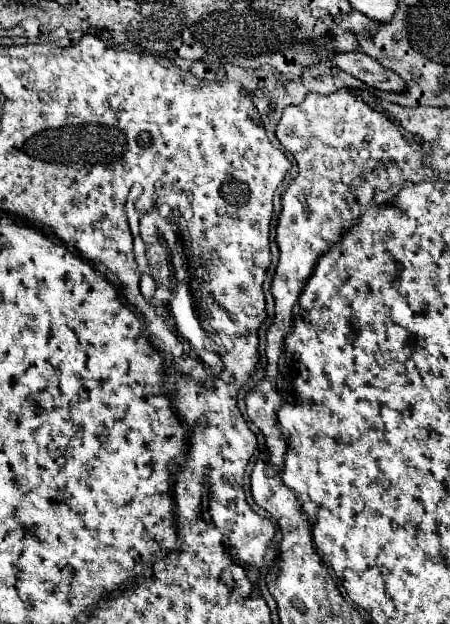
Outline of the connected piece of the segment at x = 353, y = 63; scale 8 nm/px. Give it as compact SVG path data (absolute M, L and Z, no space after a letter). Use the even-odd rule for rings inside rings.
M342 52L342 54L332 54L330 58L340 70L352 74L354 78L362 80L366 86L376 88L376 90L384 90L384 92L404 92L404 80L384 68L380 62L376 62L374 58L362 54L362 52Z

